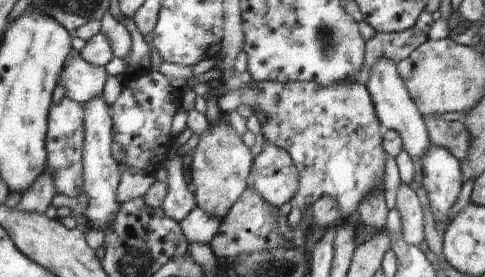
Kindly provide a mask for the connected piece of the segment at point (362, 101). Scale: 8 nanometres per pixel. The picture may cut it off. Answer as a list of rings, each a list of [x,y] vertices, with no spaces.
[[[264,81],[257,85],[246,85],[234,92],[223,94],[217,98],[219,109],[230,113],[239,105],[249,105],[251,111],[258,117],[261,133],[269,143],[283,148],[290,156],[299,174],[296,197],[301,203],[311,207],[321,196],[332,197],[337,202],[342,213],[342,221],[356,211],[363,196],[375,188],[381,188],[380,183],[384,172],[384,153],[382,133],[375,106],[365,85],[359,82],[334,84],[323,87],[315,82],[279,82]]]

